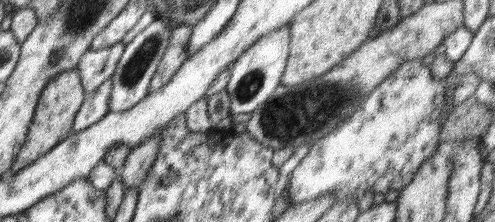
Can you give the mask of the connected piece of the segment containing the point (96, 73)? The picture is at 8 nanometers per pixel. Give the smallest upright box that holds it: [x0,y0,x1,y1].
[79,41,124,94]

